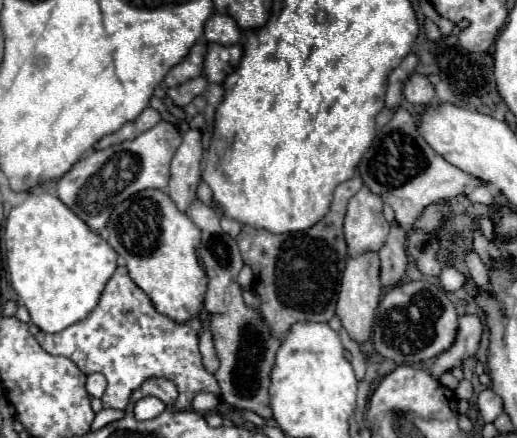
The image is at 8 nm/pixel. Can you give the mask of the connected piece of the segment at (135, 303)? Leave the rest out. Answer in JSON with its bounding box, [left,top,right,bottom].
[37,266,219,410]

